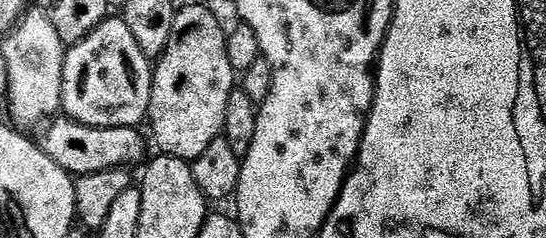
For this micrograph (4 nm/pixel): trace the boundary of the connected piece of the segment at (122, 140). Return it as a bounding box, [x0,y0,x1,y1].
[37,116,148,176]

